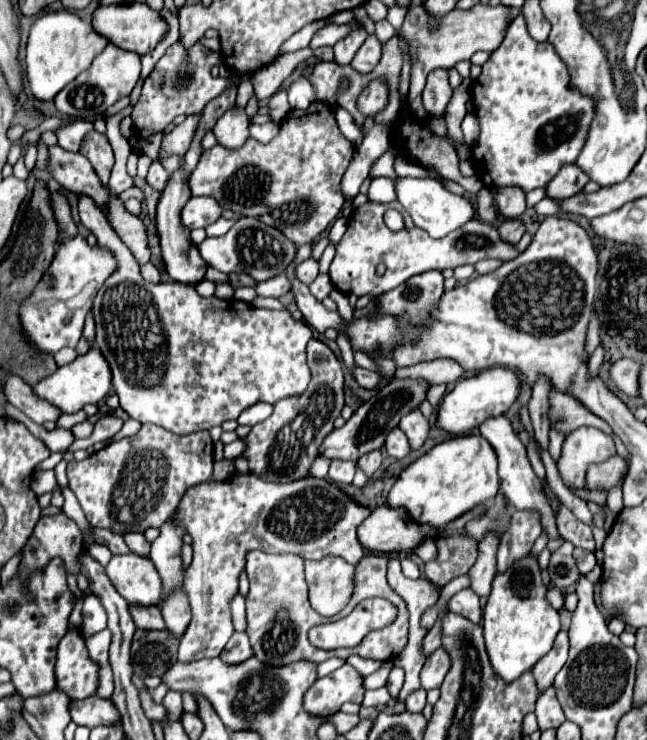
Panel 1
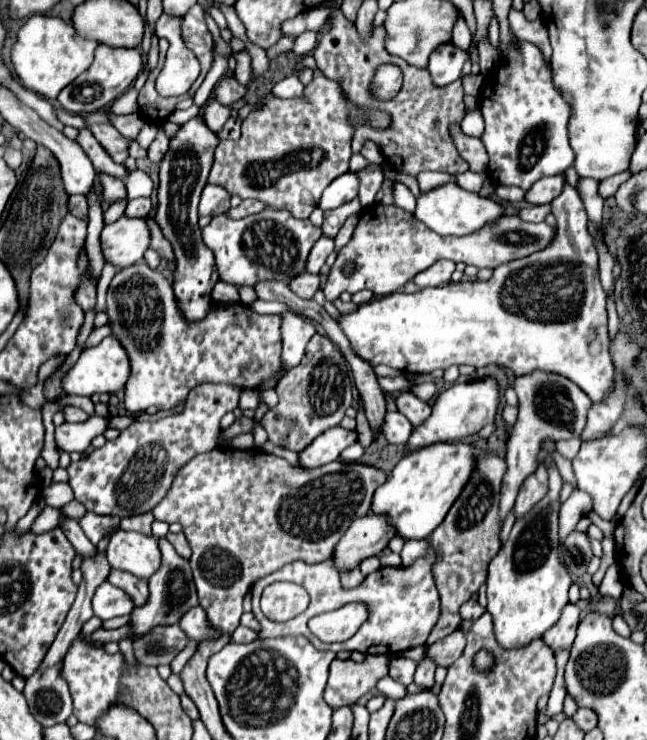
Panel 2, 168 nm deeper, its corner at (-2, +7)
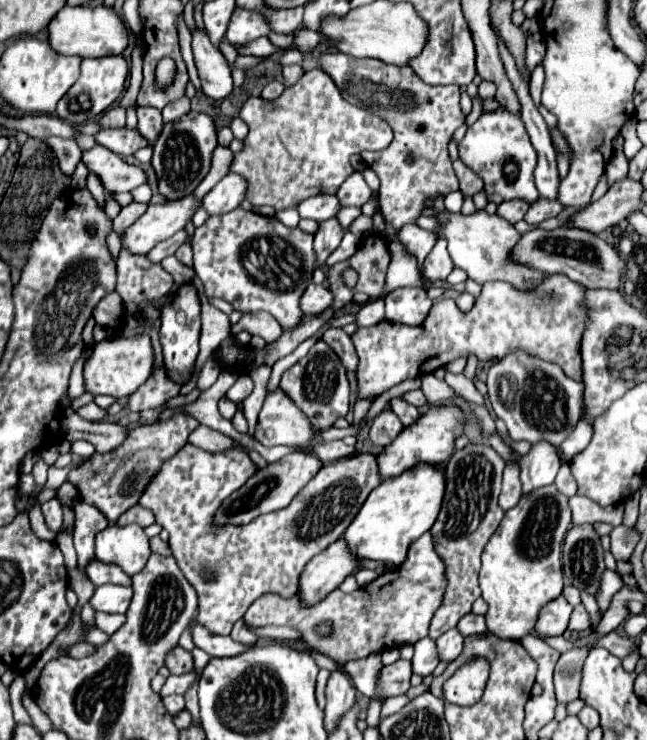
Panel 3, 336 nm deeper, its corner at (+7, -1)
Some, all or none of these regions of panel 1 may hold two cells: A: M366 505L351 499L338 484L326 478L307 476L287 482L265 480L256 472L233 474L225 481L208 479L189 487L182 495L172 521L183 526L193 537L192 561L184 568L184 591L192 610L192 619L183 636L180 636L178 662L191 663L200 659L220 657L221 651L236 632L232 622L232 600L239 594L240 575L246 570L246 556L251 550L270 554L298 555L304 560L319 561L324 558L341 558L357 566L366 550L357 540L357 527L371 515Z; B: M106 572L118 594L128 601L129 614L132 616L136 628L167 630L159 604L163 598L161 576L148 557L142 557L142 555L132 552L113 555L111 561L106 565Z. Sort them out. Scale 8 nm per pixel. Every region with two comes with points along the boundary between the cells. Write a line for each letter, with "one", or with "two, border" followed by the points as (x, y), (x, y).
A: one
B: two, border (128, 603), (138, 602), (143, 605), (158, 603)

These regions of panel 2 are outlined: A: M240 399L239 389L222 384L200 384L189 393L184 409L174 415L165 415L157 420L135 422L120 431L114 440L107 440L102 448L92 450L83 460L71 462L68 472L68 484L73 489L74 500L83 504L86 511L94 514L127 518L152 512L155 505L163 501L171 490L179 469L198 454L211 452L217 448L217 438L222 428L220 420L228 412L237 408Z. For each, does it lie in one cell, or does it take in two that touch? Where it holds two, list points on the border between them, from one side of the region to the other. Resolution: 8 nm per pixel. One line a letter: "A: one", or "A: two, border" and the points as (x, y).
A: one

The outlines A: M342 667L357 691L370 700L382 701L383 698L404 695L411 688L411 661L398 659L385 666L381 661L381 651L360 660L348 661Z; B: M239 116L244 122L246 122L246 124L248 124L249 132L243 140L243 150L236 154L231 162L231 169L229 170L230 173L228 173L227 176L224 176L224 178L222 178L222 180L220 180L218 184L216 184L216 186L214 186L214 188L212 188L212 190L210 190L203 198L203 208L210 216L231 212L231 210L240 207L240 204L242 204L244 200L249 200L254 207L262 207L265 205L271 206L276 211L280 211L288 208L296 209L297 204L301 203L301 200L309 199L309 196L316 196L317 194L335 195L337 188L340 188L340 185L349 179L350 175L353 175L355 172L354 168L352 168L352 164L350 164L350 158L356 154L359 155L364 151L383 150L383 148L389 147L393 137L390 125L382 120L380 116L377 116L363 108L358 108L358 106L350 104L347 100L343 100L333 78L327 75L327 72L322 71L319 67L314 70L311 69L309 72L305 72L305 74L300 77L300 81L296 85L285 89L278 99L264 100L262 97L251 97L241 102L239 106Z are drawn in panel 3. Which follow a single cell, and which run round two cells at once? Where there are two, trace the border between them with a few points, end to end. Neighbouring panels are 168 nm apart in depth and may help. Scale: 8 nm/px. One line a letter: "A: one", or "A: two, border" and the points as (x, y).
A: two, border (383, 665), (378, 672), (376, 686), (383, 697)
B: two, border (230, 173), (235, 171), (246, 180), (248, 186), (245, 195), (246, 199)

